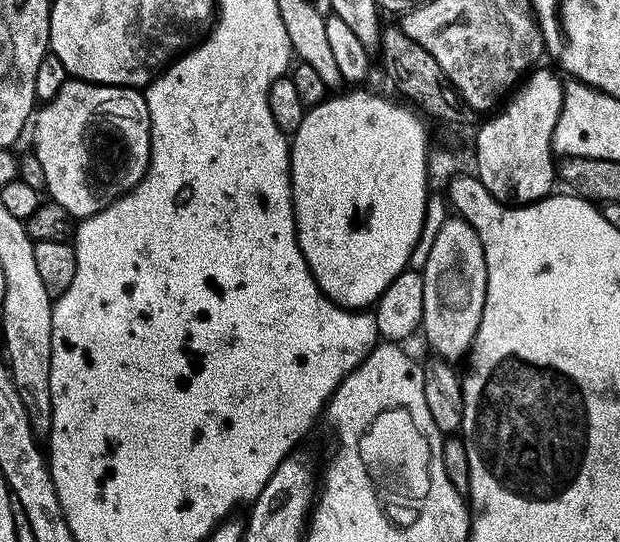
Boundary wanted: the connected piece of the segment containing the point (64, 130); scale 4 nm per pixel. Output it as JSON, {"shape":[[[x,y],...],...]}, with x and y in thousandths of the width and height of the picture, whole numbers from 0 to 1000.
{"shape":[[[110,146],[92,181],[74,186],[53,221],[53,279],[66,299],[76,338],[74,360],[87,375],[105,380],[123,408],[155,399],[197,362],[213,354],[234,328],[244,304],[244,212],[235,175],[215,162],[177,162],[135,148]]]}

